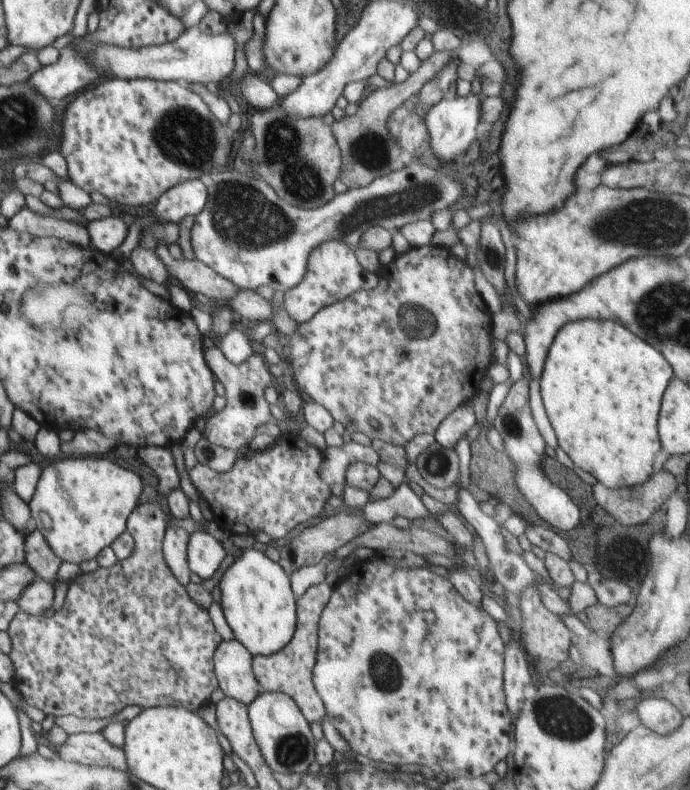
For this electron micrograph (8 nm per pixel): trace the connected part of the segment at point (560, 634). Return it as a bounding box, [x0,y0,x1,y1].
[519,585,573,665]

